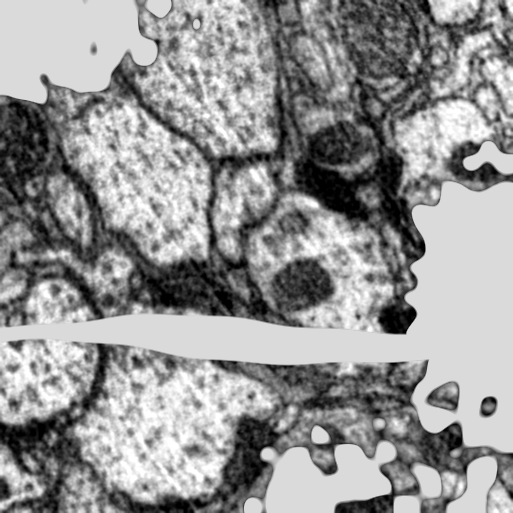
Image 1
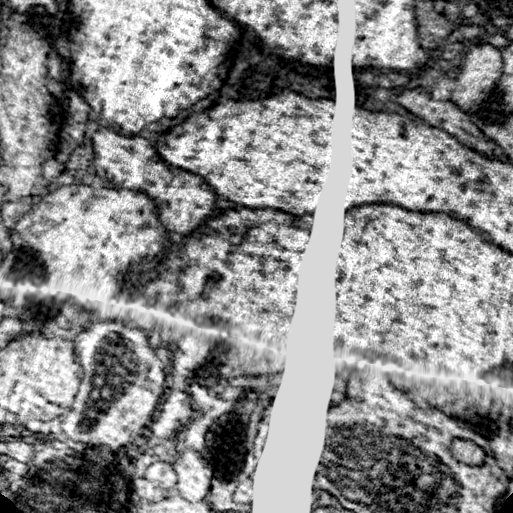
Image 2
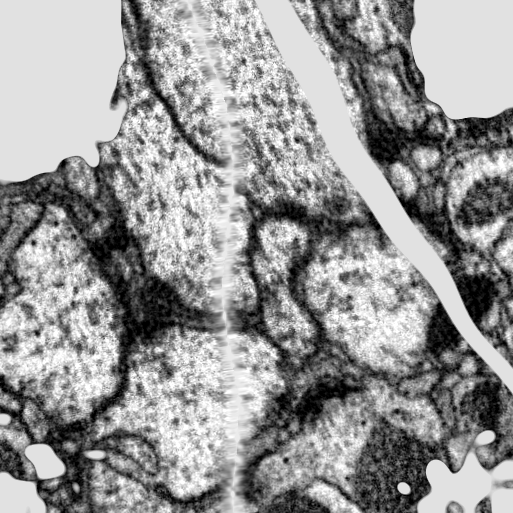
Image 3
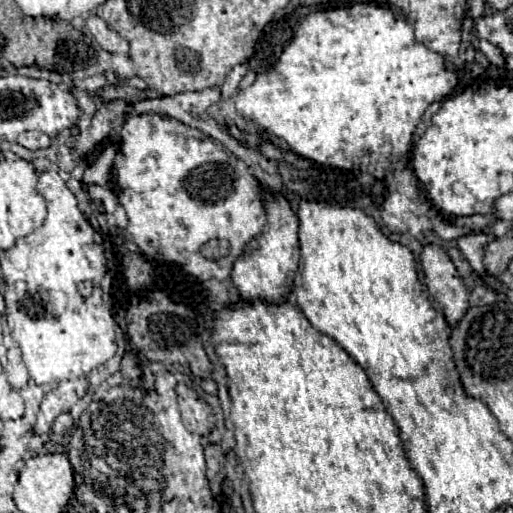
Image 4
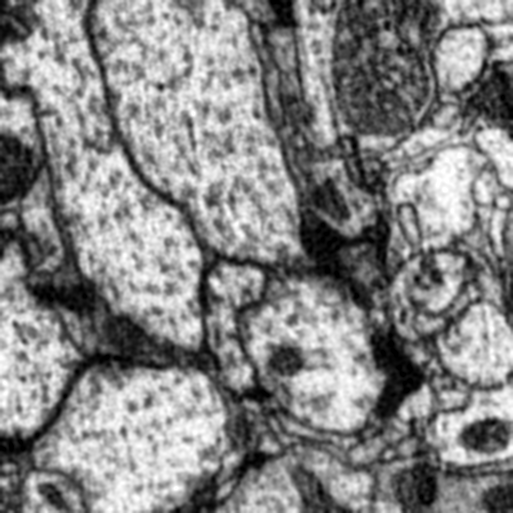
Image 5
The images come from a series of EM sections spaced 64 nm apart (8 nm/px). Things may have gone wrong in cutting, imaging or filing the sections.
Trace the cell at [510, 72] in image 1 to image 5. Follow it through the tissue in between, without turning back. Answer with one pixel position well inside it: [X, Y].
[501, 147]

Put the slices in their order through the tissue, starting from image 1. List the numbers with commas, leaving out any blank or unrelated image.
1, 4, 5, 3, 2

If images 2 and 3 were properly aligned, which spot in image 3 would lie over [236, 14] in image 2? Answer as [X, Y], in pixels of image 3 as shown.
[115, 357]

